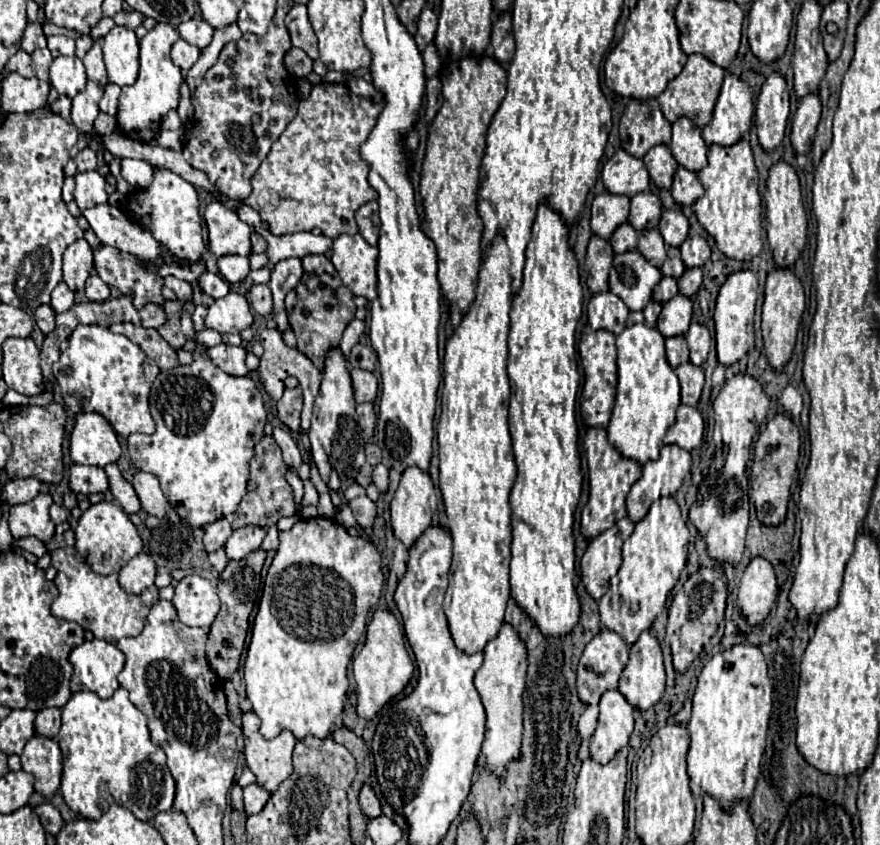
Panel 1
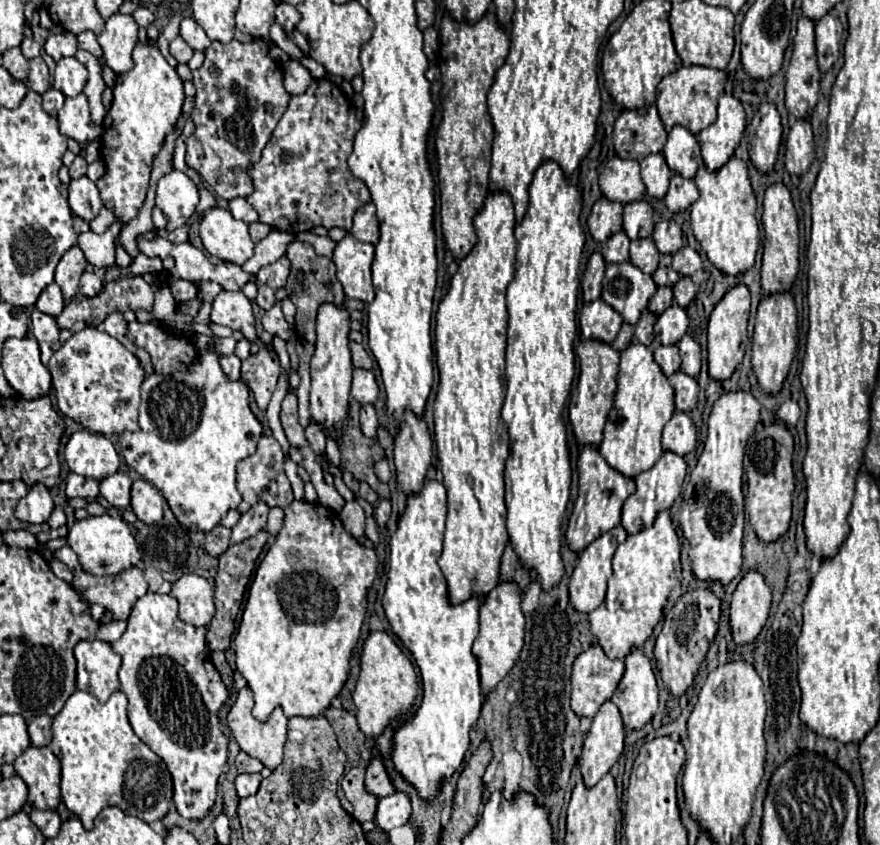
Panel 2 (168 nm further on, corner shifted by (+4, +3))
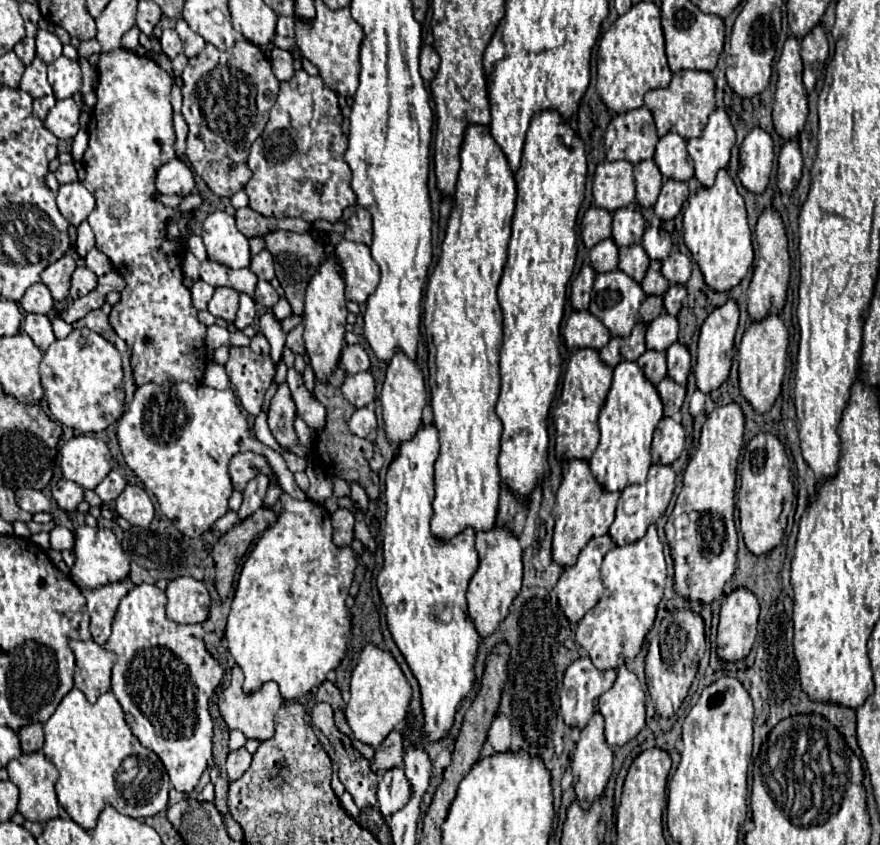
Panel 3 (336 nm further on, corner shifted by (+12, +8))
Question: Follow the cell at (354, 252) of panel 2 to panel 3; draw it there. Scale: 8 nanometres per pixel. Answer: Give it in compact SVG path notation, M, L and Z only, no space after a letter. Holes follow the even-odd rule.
M342 239L334 247L334 255L338 257L344 271L346 299L354 303L364 303L380 281L380 267L372 259L370 247L364 243Z

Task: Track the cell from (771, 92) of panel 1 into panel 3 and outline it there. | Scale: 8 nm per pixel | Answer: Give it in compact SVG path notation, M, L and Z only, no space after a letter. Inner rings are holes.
M754 127L740 147L740 173L738 179L746 191L764 193L774 165L772 139L760 127Z

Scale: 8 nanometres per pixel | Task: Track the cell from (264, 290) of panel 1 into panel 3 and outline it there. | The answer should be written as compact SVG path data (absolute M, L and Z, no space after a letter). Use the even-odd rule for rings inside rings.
M258 281L256 285L256 303L264 307L274 307L278 303L278 293L268 281Z

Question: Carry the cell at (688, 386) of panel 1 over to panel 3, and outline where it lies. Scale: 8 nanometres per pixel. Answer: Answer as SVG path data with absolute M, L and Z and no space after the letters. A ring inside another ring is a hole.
M664 379L656 385L656 391L664 403L664 417L672 417L680 411L682 403L684 403L684 395L686 395L686 387L672 383L672 379Z

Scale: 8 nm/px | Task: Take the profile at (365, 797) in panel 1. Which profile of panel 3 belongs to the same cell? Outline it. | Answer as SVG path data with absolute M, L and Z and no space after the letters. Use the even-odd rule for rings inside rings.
M394 729L384 739L384 743L376 749L376 755L374 755L374 761L372 761L372 769L376 773L392 769L392 767L402 763L402 757L404 757L404 737L402 737L400 729Z

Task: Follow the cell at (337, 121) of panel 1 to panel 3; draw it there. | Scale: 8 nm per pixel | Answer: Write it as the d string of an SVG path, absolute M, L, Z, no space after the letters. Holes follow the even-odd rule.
M298 69L294 71L290 81L282 81L278 99L270 111L270 119L260 137L250 147L248 167L254 175L244 187L250 197L250 207L264 217L302 217L308 223L314 223L318 219L336 223L342 217L342 211L356 203L356 195L350 187L352 171L344 161L348 139L342 133L340 123L342 117L338 97L334 91L324 87L324 81L320 77L312 77L304 69Z

